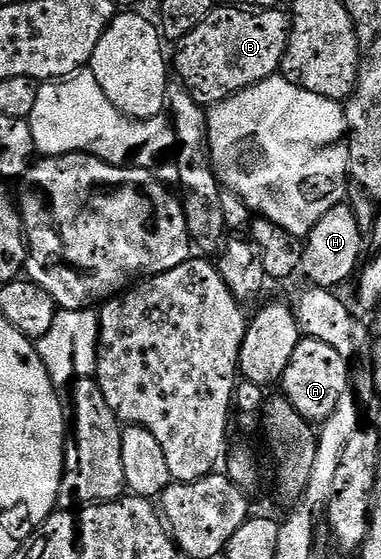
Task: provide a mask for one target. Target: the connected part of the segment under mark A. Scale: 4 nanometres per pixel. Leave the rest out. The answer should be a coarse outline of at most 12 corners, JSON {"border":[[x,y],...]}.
{"border":[[301,338],[282,394],[309,424],[350,391],[349,360]]}

